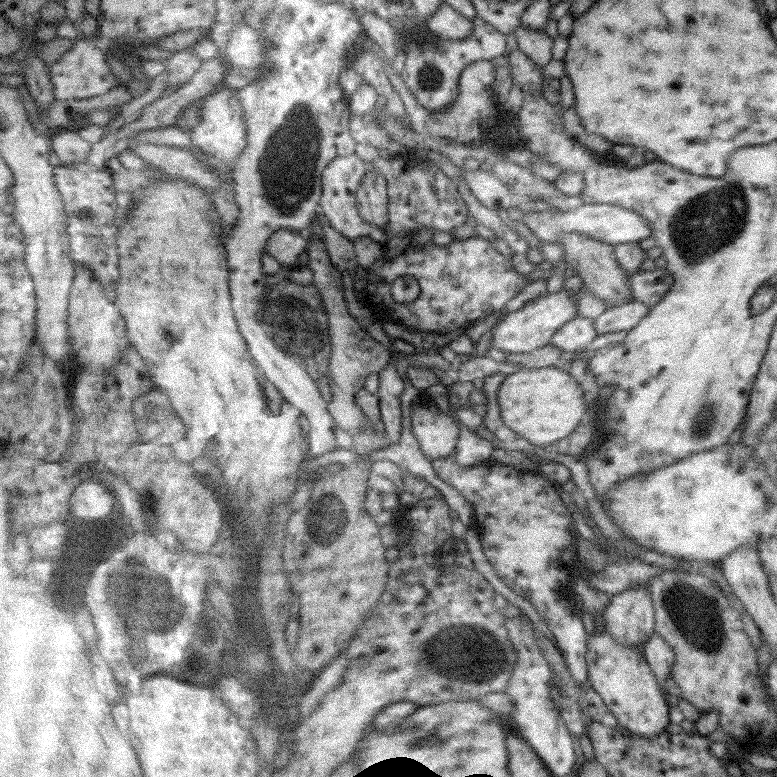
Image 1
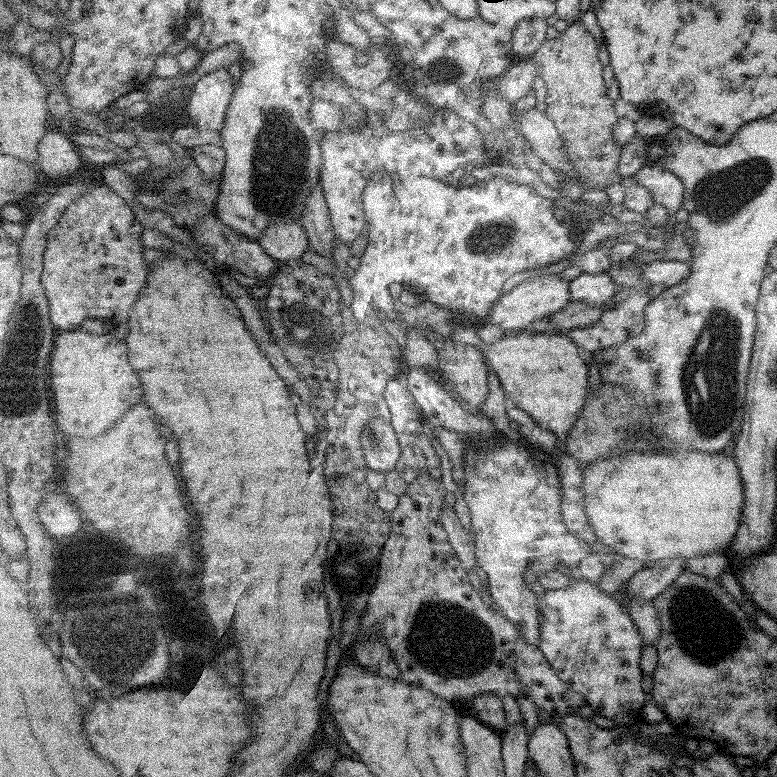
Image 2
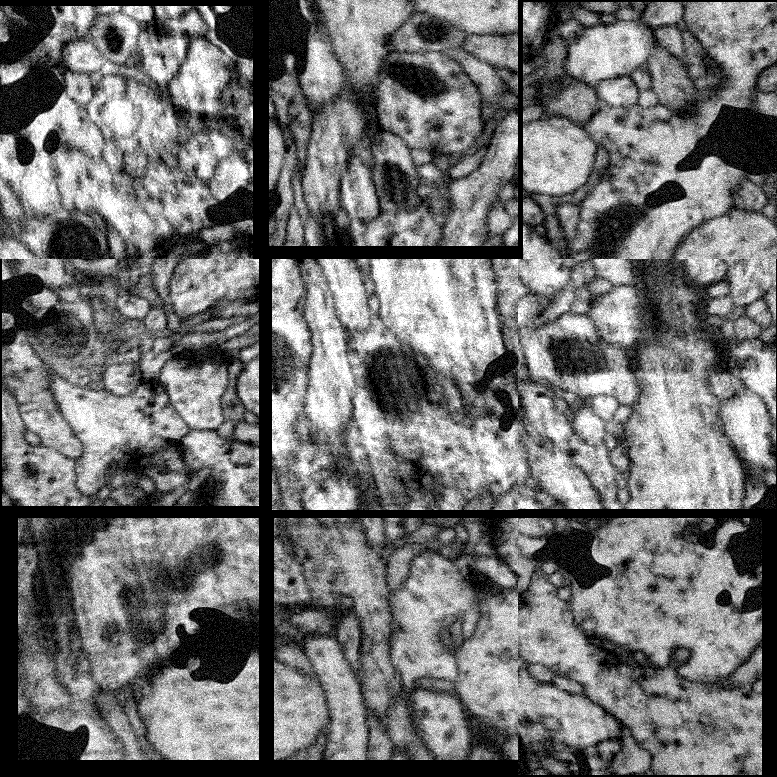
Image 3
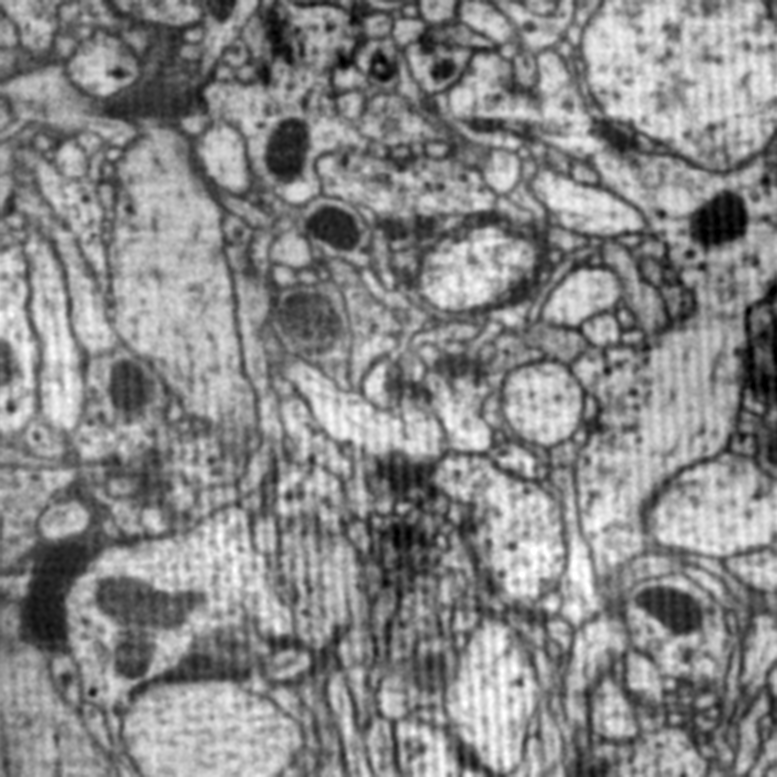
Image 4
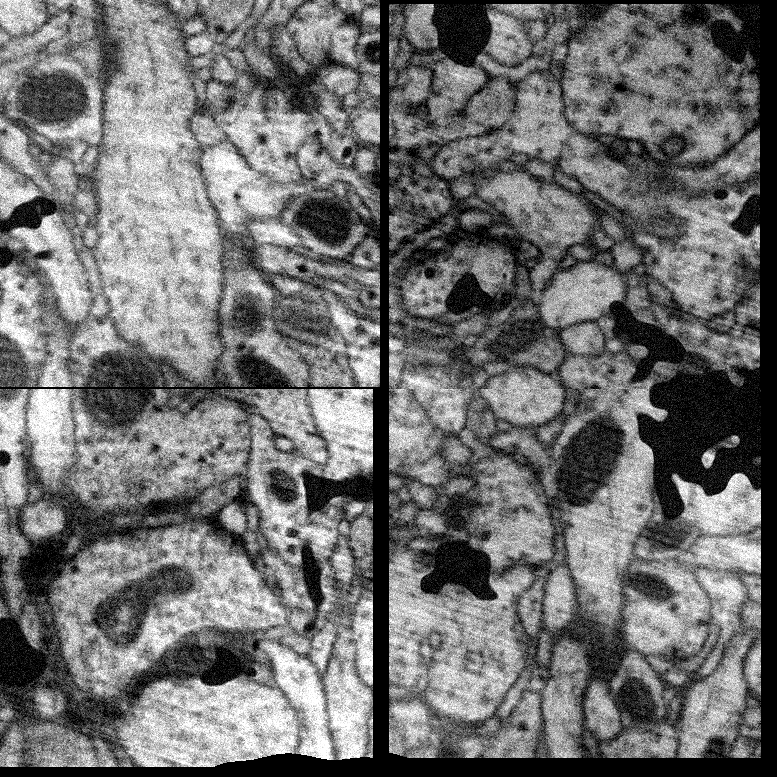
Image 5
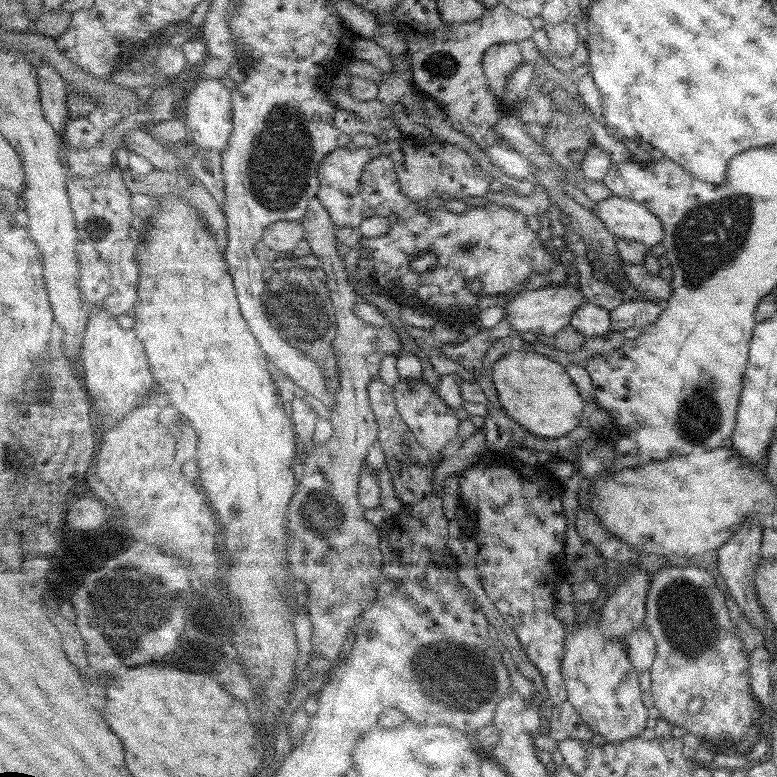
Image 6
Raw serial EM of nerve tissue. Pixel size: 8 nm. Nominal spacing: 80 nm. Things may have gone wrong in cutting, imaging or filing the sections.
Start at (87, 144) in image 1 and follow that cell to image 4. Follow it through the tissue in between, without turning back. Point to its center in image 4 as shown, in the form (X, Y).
(70, 159)

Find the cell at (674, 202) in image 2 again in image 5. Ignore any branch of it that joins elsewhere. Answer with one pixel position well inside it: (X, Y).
(553, 219)

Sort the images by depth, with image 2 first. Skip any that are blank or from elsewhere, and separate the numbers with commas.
2, 6, 1, 4, 3, 5

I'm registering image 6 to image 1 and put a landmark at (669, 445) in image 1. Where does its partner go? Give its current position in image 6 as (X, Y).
(667, 444)

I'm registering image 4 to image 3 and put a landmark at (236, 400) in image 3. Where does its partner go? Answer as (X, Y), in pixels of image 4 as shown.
(498, 419)

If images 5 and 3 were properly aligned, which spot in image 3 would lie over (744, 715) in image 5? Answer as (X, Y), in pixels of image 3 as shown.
(506, 209)

